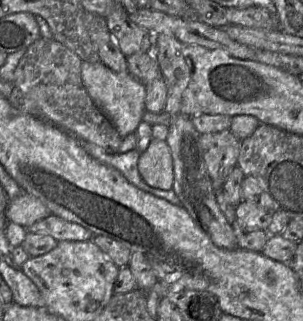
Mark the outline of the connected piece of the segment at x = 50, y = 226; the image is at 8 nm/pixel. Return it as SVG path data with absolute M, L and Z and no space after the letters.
M49 215L26 229L28 233L48 235L58 242L87 241L94 237L93 233L83 226L67 222L54 215Z

